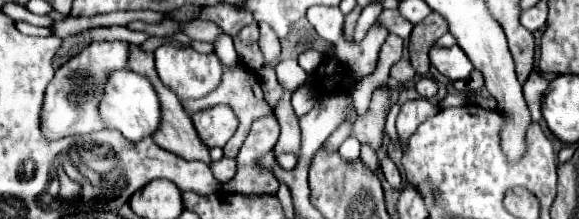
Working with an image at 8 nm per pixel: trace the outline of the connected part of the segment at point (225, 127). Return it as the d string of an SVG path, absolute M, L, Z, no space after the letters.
M216 105L210 109L198 111L190 119L194 123L194 129L200 141L208 149L224 147L226 141L234 135L234 129L238 127L238 119L234 117L234 111L226 105Z

